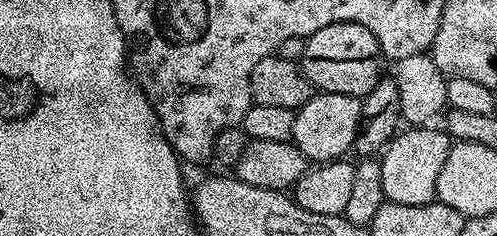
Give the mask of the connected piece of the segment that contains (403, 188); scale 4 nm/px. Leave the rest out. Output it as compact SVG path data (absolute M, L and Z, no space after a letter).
M434 125L403 128L387 143L378 159L381 168L381 188L384 199L397 204L429 204L436 201L437 176L449 156L453 139L446 129L434 130Z

